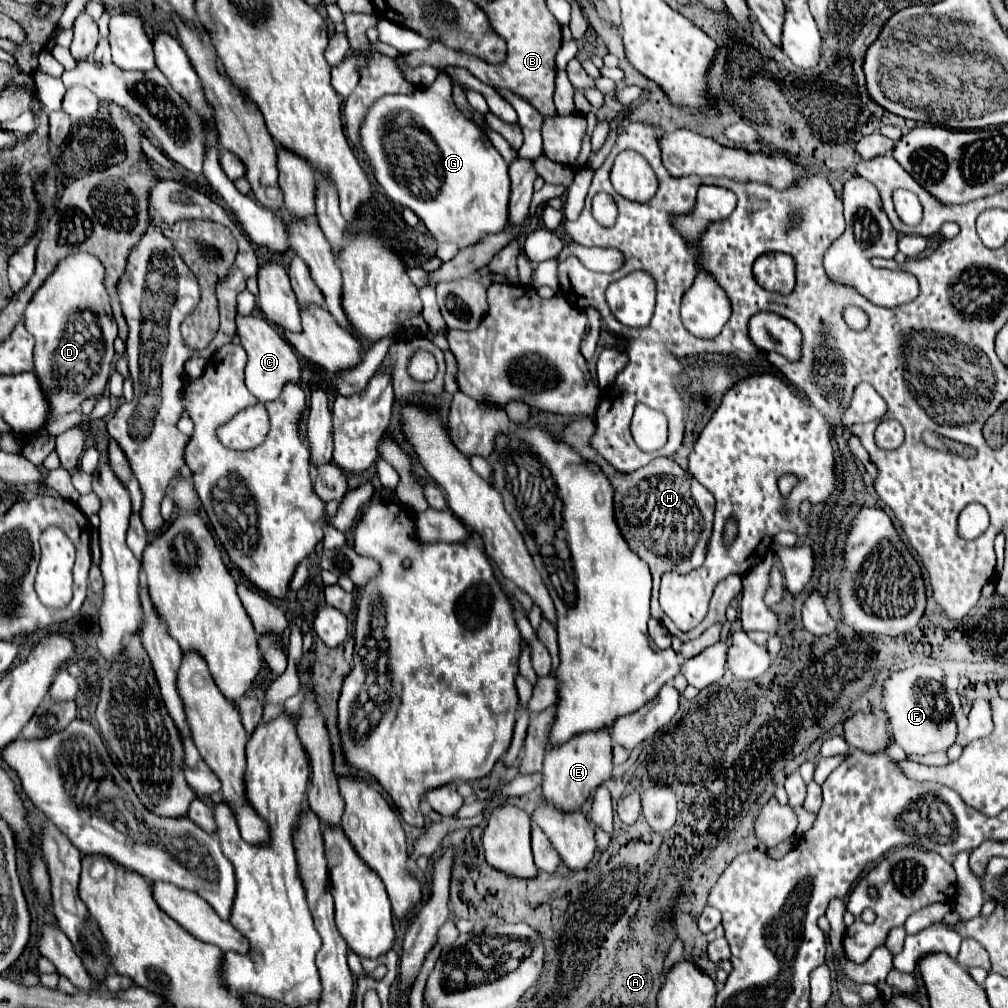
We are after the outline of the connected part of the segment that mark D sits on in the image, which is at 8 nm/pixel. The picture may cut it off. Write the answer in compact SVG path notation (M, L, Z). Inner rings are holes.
M85 252L63 258L57 264L57 270L53 270L53 274L49 274L49 278L33 294L25 310L25 328L35 338L35 372L49 396L51 416L77 410L83 398L101 394L109 380L115 356L113 340L117 338L117 322L111 314L109 294L105 290L105 268L101 266L101 260Z

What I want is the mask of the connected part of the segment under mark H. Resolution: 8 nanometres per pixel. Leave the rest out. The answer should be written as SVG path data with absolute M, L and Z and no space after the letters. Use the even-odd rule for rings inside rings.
M581 418L581 420L575 420L575 422L567 424L565 430L557 438L561 442L565 442L567 446L571 446L573 450L577 450L577 454L581 454L581 458L585 458L585 462L599 466L601 472L609 478L609 482L613 486L613 492L615 492L613 512L615 512L621 536L625 538L629 548L643 562L649 564L649 570L653 574L651 616L661 620L663 626L673 636L677 636L681 642L699 638L703 634L703 630L709 628L711 624L725 622L725 610L727 610L729 602L742 591L741 577L739 575L728 576L715 586L711 602L709 602L707 616L703 618L703 622L695 630L689 630L689 632L681 632L663 614L663 610L657 602L657 590L659 590L659 578L663 576L663 572L669 572L671 568L675 568L679 574L685 574L685 572L691 572L693 568L697 568L701 564L703 554L707 552L707 542L709 542L711 526L713 526L713 510L715 510L713 494L705 486L701 486L689 472L685 472L677 462L673 462L671 458L655 458L653 462L635 470L633 474L617 472L615 468L609 466L609 462L605 462L601 456L597 456L597 452L593 452L593 448L589 446L589 438L593 436L593 432L595 432L593 420L591 418Z

